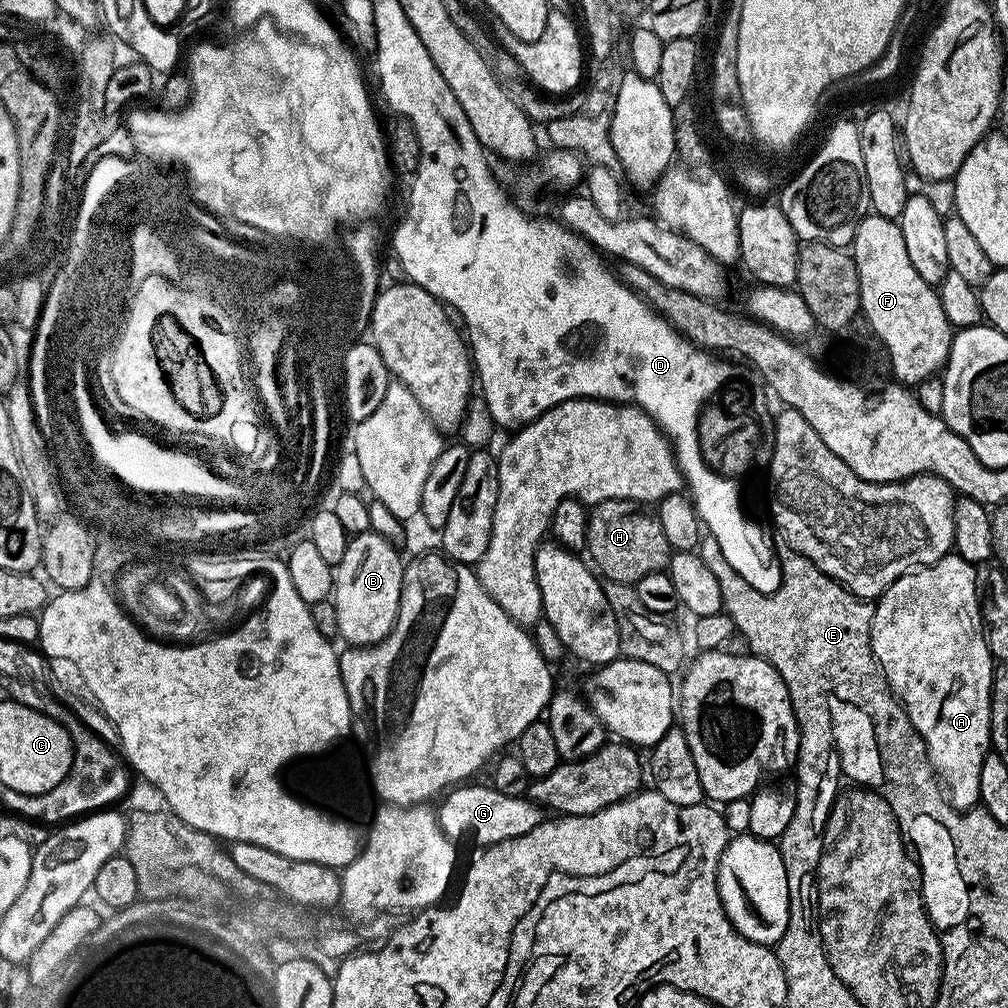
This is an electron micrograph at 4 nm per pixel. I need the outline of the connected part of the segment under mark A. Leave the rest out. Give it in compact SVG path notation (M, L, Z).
M958 554L943 556L938 562L929 564L927 568L917 568L900 576L886 591L875 601L872 618L872 648L873 656L880 666L881 672L892 685L897 700L904 705L910 722L916 727L916 733L922 737L928 748L928 758L932 761L935 775L942 781L946 789L946 796L951 801L952 807L957 810L967 810L980 804L980 791L978 790L978 774L982 774L982 762L990 751L992 735L990 734L990 712L992 702L992 677L994 675L994 659L985 635L984 618L981 616L982 592L976 589L977 565L963 560Z

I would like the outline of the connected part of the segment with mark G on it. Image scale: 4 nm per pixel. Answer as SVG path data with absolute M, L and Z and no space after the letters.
M461 783L459 786L453 787L439 801L439 803L441 802L438 804L440 829L454 842L460 842L463 836L477 840L480 846L506 842L510 838L530 834L530 830L534 830L534 826L538 826L545 820L545 809L523 795L511 797L509 794L499 793L496 788L487 783L486 785L476 783Z

